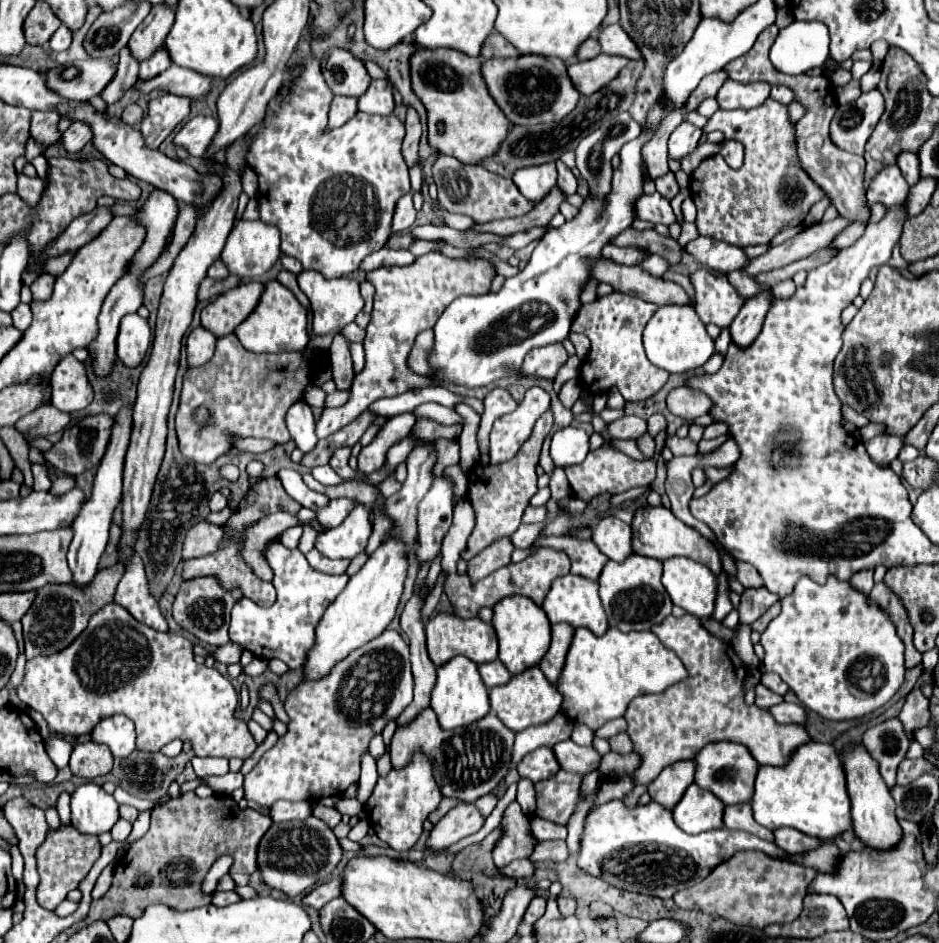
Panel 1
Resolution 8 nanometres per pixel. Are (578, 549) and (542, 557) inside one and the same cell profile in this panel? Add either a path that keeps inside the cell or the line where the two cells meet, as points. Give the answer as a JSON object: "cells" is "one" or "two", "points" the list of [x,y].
{"cells":"two","points":[[510,563],[522,562],[538,547],[548,546],[563,549],[569,555],[571,559],[570,573]]}

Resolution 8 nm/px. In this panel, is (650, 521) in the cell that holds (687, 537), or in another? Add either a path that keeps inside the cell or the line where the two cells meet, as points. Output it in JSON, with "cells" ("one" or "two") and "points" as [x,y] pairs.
{"cells":"one","points":[[670,520]]}

